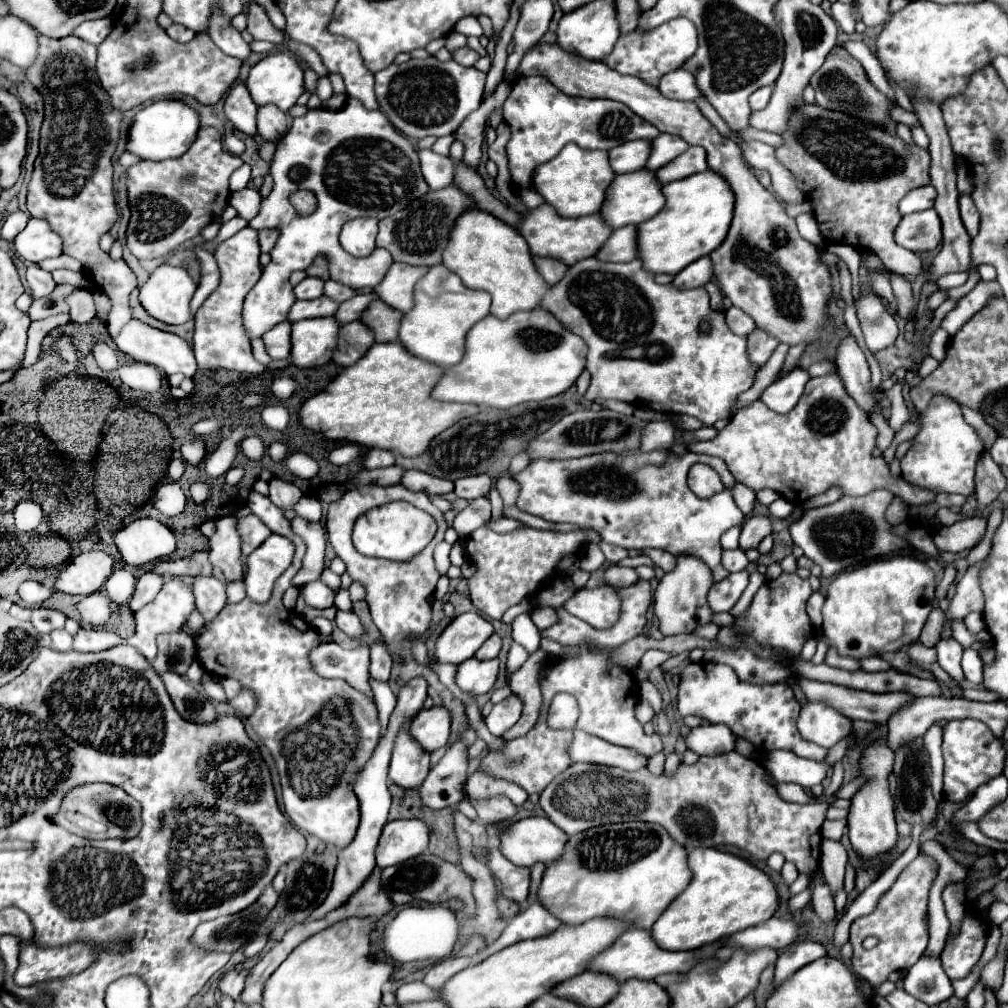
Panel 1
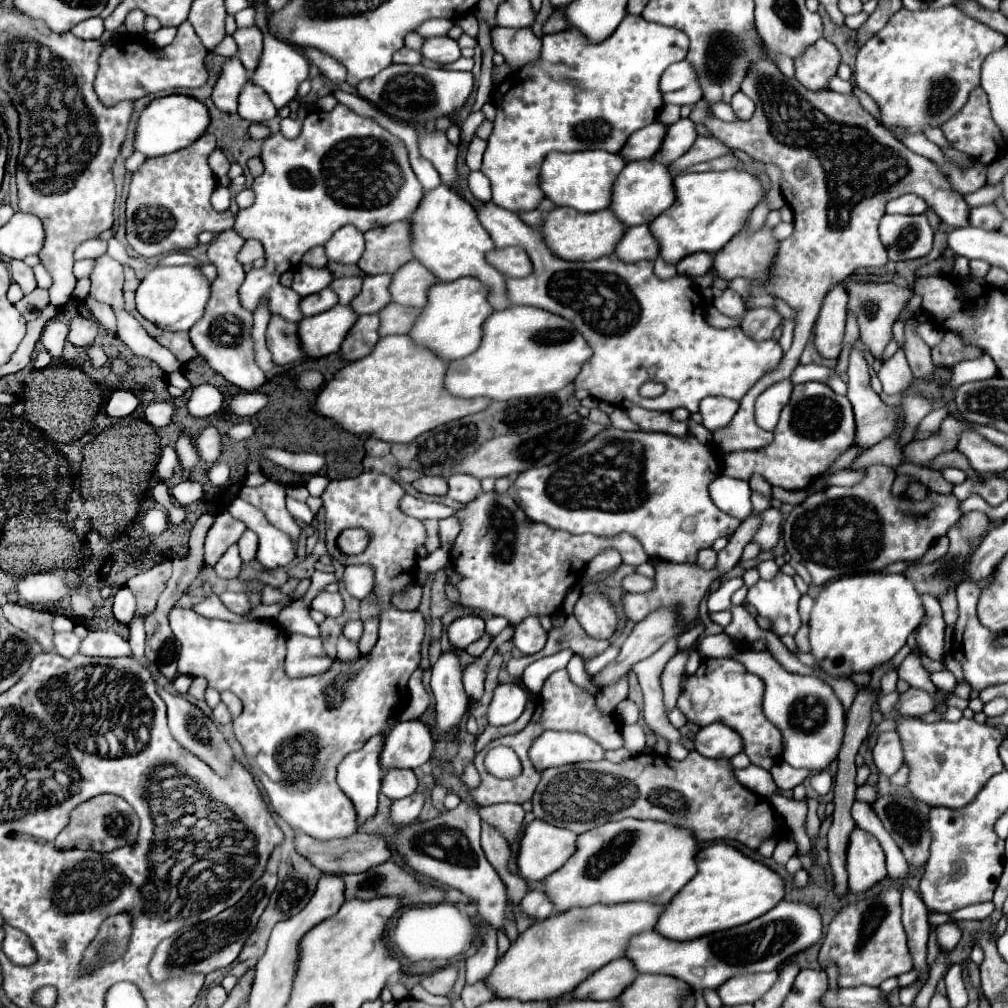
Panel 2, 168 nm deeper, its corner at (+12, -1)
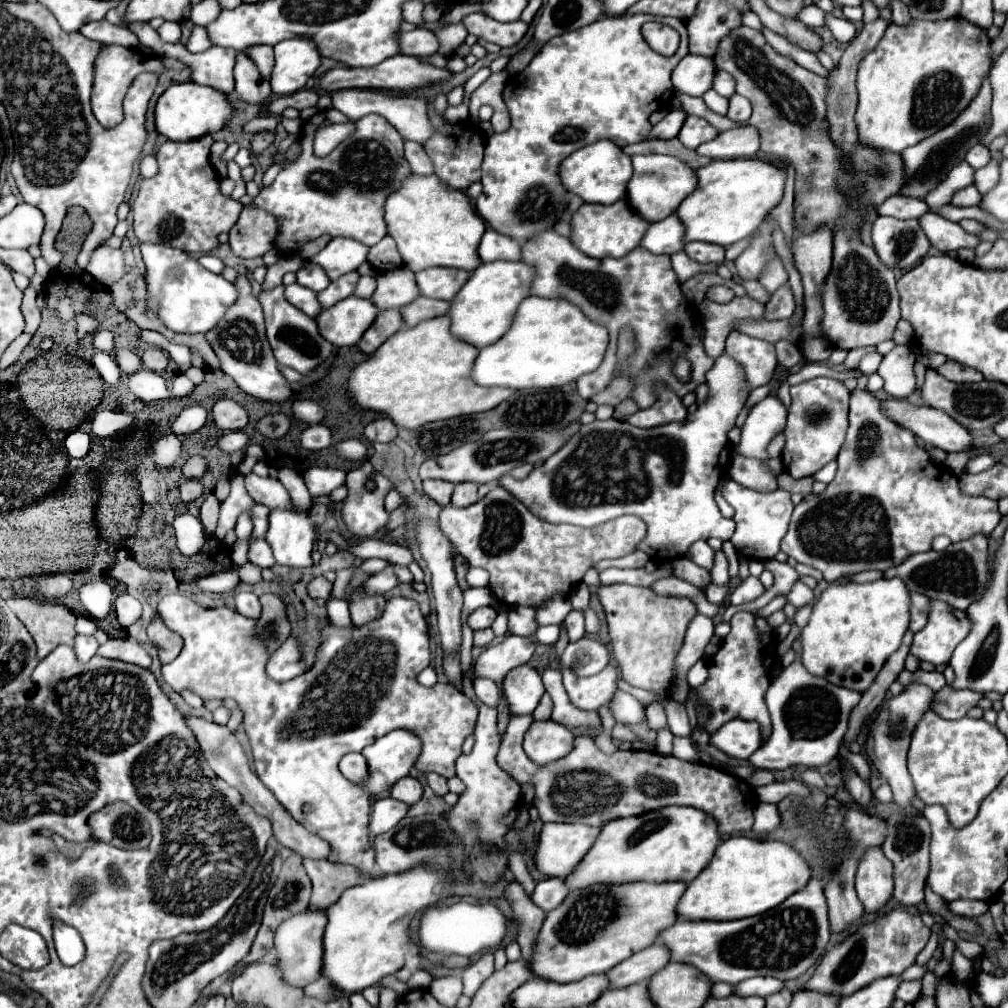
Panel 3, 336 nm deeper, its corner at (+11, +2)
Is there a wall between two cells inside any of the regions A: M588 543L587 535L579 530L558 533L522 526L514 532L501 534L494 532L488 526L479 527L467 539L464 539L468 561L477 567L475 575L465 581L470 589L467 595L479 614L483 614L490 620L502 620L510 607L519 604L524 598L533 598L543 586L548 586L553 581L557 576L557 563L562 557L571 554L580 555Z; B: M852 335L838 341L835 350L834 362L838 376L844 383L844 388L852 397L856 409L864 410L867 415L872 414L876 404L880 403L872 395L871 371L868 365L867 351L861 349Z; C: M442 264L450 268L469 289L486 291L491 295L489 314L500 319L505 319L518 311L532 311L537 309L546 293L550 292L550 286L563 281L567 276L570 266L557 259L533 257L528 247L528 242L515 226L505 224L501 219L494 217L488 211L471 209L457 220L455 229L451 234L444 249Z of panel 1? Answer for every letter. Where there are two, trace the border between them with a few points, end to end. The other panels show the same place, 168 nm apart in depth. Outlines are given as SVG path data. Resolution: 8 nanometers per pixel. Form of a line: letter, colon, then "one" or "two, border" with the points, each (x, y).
A: one
B: one
C: two, border (533, 257), (533, 263), (537, 271), (549, 286)

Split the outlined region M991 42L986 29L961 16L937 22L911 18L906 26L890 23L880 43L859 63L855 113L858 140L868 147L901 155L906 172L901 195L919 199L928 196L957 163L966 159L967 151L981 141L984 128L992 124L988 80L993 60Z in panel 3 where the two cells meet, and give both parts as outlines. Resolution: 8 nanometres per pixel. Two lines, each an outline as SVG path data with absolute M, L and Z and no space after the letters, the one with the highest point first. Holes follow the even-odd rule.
M961 16L937 22L911 18L906 26L890 23L880 43L858 66L858 140L868 147L901 154L952 123L988 78L991 42L986 29Z
M985 78L985 82L975 99L952 123L943 127L934 135L930 135L929 138L923 139L917 145L913 145L901 152L900 155L906 172L905 187L902 188L901 195L924 199L925 196L928 196L929 191L934 189L957 163L966 159L967 151L981 141L980 137L984 128L992 124L991 103L992 90L988 78Z

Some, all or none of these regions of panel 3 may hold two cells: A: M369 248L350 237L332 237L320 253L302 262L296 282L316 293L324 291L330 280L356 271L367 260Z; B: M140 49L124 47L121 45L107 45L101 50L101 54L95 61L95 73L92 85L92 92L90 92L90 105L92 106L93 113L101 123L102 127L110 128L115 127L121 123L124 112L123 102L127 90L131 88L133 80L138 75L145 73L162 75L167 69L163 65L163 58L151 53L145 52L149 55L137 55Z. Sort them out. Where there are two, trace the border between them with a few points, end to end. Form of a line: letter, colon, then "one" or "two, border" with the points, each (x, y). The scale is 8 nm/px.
A: two, border (309, 261), (319, 265), (329, 280)
B: one

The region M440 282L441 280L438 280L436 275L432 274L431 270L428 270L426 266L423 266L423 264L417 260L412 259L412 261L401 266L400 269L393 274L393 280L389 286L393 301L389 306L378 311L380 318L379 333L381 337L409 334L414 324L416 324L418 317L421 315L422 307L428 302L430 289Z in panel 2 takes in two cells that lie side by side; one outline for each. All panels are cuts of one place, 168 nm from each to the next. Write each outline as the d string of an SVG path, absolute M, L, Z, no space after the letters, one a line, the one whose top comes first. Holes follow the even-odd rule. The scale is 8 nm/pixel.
M412 259L393 274L390 295L395 303L422 308L428 302L432 286L440 282L431 270Z
M392 301L389 306L378 311L381 337L409 334L421 315L421 311L422 308L404 306Z

